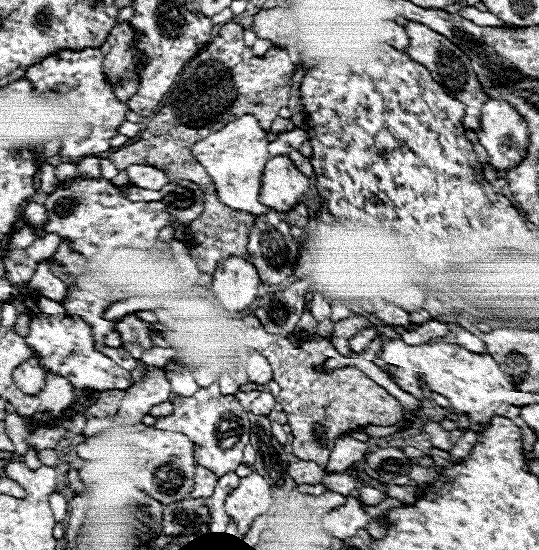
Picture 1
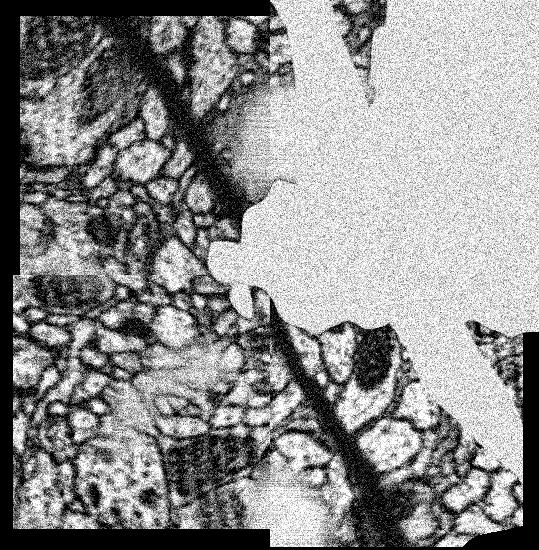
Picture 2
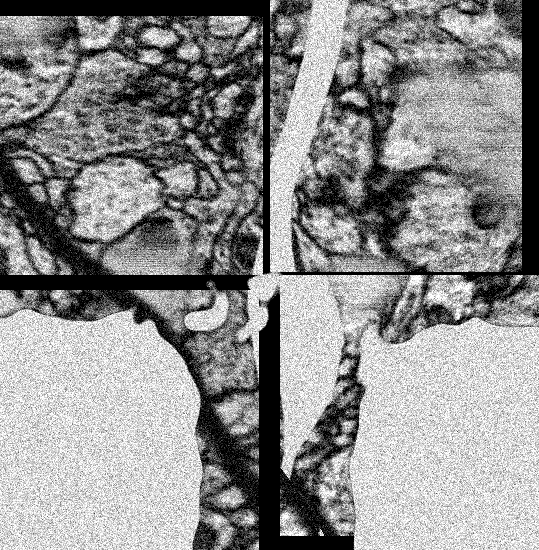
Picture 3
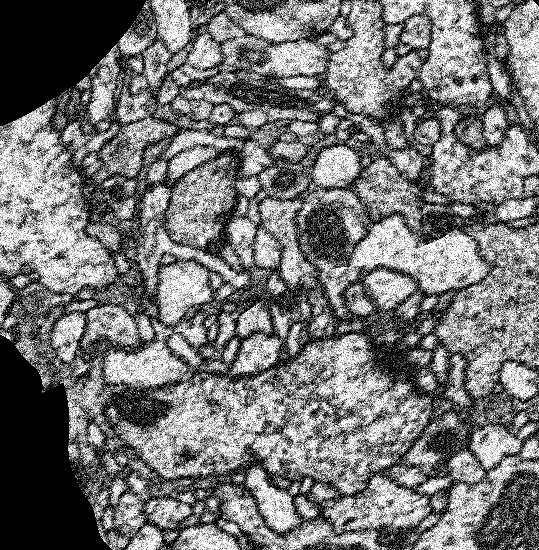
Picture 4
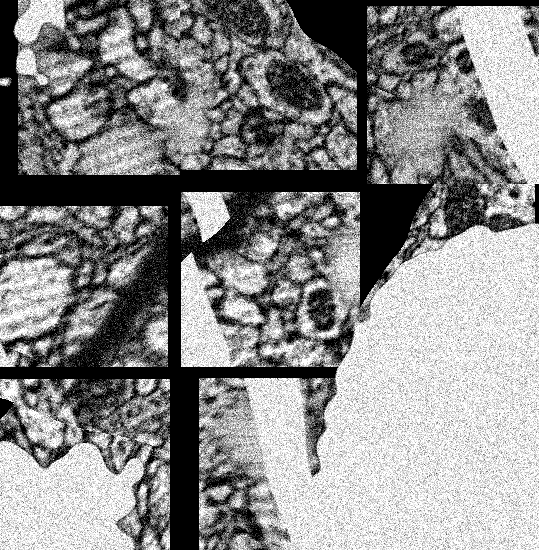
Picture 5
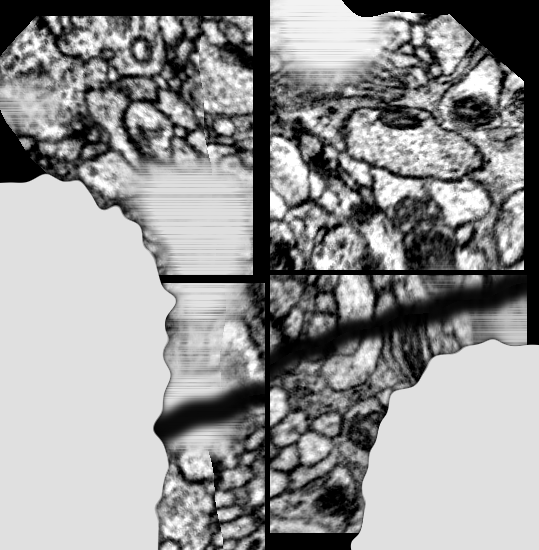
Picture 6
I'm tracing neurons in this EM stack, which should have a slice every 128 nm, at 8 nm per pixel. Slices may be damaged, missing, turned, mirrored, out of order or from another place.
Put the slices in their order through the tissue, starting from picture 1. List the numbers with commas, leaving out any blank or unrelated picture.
1, 4, 3, 5, 6, 2

